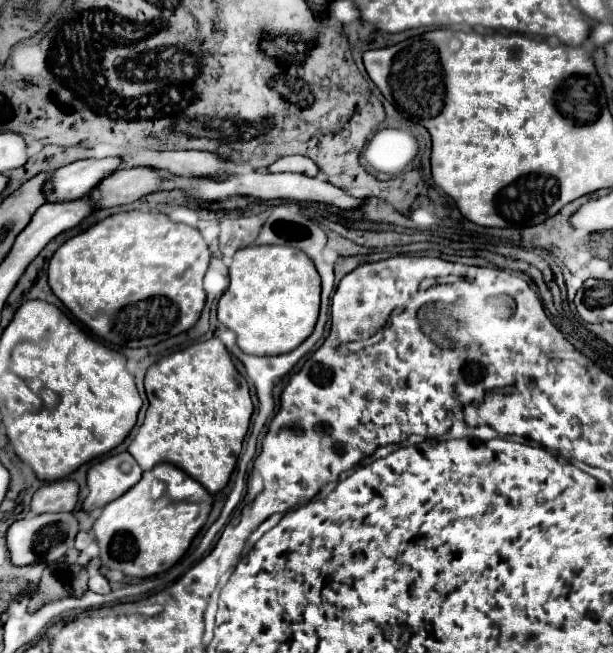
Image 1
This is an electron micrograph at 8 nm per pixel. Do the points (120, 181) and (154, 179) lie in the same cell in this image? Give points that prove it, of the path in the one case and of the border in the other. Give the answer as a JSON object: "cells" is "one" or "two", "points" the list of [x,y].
{"cells":"one","points":[[137,180]]}

